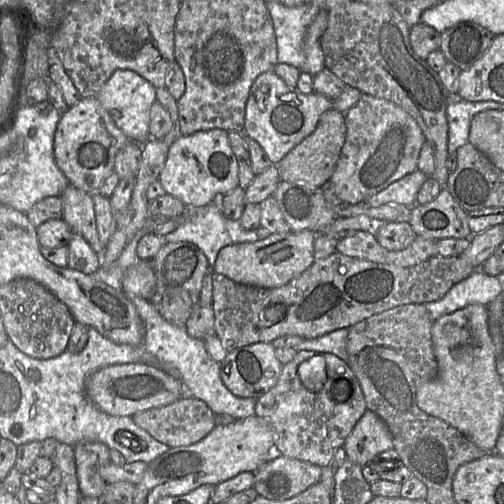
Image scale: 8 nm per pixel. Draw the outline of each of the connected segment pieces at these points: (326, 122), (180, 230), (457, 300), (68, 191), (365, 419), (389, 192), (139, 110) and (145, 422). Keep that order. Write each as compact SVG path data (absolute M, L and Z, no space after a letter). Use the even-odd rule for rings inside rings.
M335 108L325 111L314 131L292 148L277 164L281 181L321 187L334 172L346 138L344 113Z
M219 201L196 208L186 208L186 220L177 229L166 234L164 242L190 242L196 245L206 256L211 271L219 251L232 244L225 227Z
M477 269L467 278L453 285L441 299L423 303L423 305L432 320L435 321L443 315L450 314L470 304L487 306L502 294L503 288L499 278Z
M69 184L60 195L63 205L62 219L72 234L81 235L98 255L102 255L105 246L100 242L96 228L92 194Z
M367 409L346 438L343 448L348 460L365 466L377 454L392 449L393 438L381 418Z
M416 169L379 191L365 202L373 207L383 204L413 207L416 205L418 191L428 178L422 171Z
M118 69L114 71L95 97L130 141L145 143L150 139L150 109L156 101L156 88L150 82L132 70Z
M181 397L171 404L136 413L132 418L154 439L170 448L195 444L204 439L217 425L217 416L208 405L193 397Z

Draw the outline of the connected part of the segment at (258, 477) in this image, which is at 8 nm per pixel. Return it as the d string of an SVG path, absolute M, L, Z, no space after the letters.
M278 453L255 472L253 487L258 495L270 500L286 500L319 482L321 466Z

